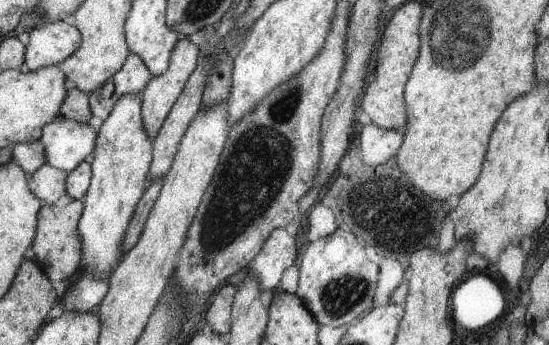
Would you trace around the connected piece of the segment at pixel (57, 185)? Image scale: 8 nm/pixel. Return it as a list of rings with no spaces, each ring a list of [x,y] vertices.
[[[43,165],[32,175],[29,175],[29,184],[32,191],[40,197],[43,204],[54,205],[61,200],[66,191],[66,178],[68,173],[51,165]]]

